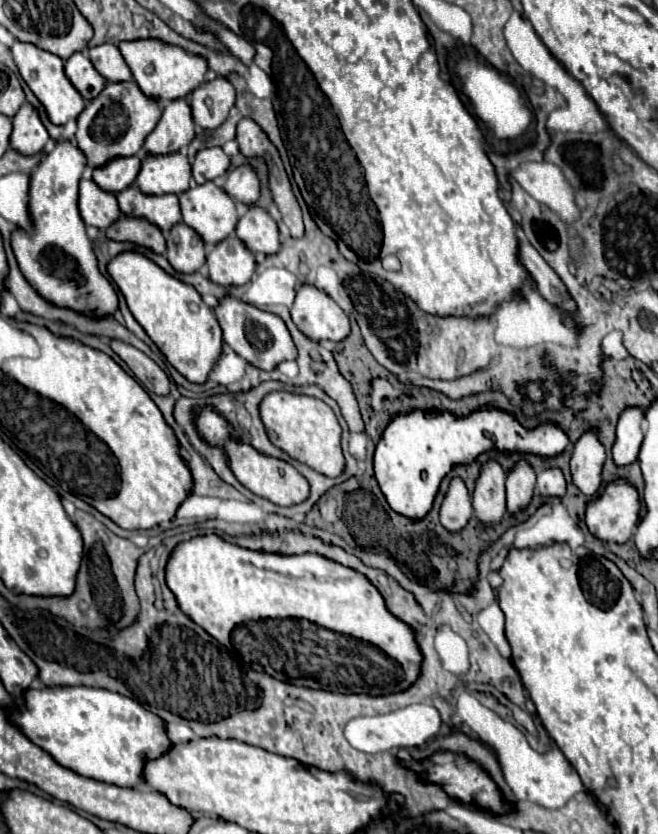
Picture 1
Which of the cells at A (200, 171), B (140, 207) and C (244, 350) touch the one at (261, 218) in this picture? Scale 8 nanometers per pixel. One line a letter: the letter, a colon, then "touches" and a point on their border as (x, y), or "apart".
A: apart
B: apart
C: apart

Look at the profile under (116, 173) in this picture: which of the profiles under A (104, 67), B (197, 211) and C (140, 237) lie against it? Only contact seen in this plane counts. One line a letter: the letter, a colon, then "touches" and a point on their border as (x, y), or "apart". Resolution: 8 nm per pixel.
A: apart
B: apart
C: apart

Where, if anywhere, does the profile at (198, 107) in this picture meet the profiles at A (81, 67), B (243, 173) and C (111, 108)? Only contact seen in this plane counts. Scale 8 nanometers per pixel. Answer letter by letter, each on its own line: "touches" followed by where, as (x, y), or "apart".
A: apart
B: apart
C: apart

